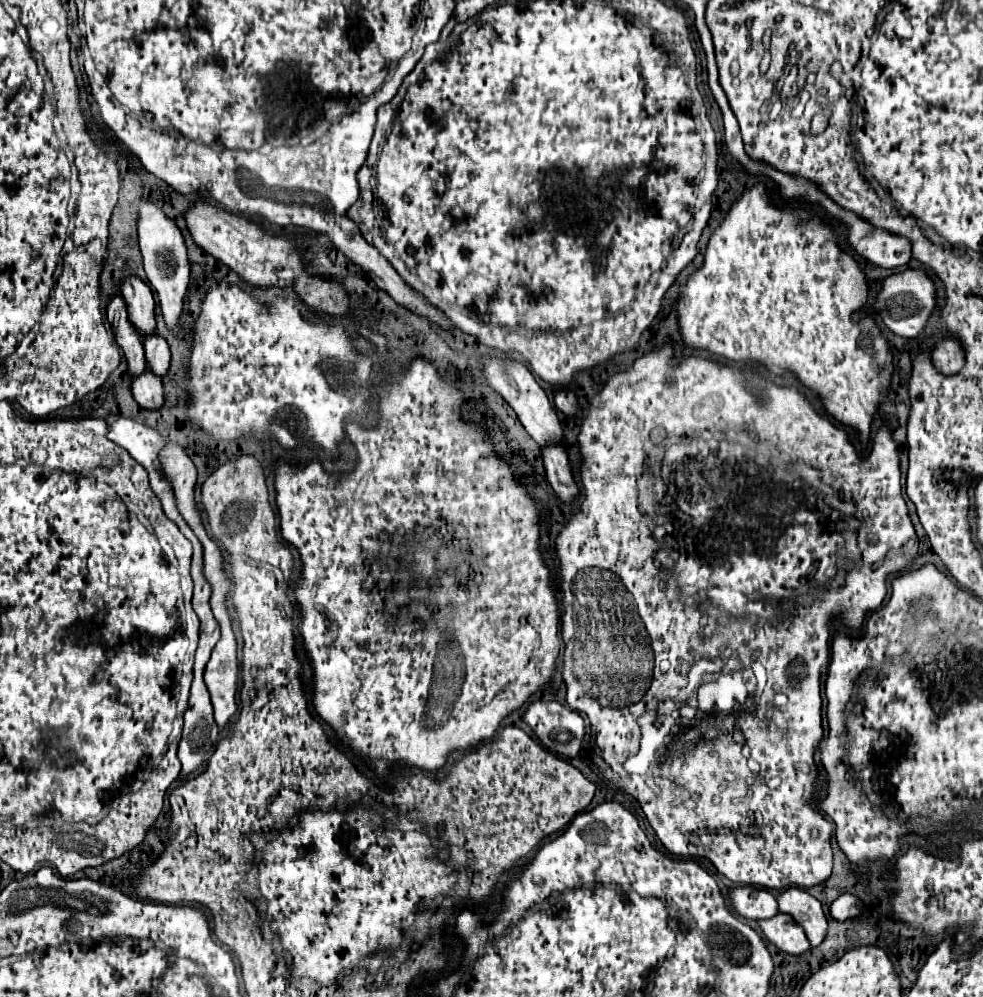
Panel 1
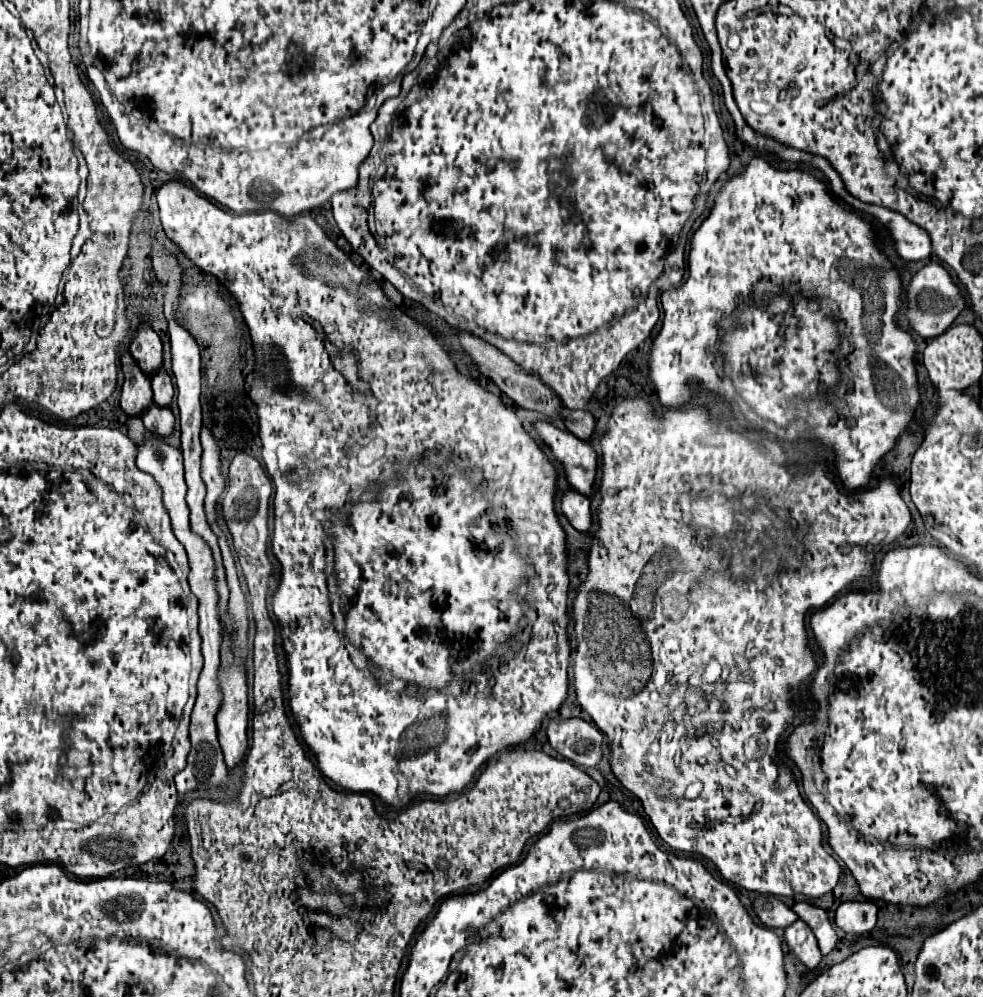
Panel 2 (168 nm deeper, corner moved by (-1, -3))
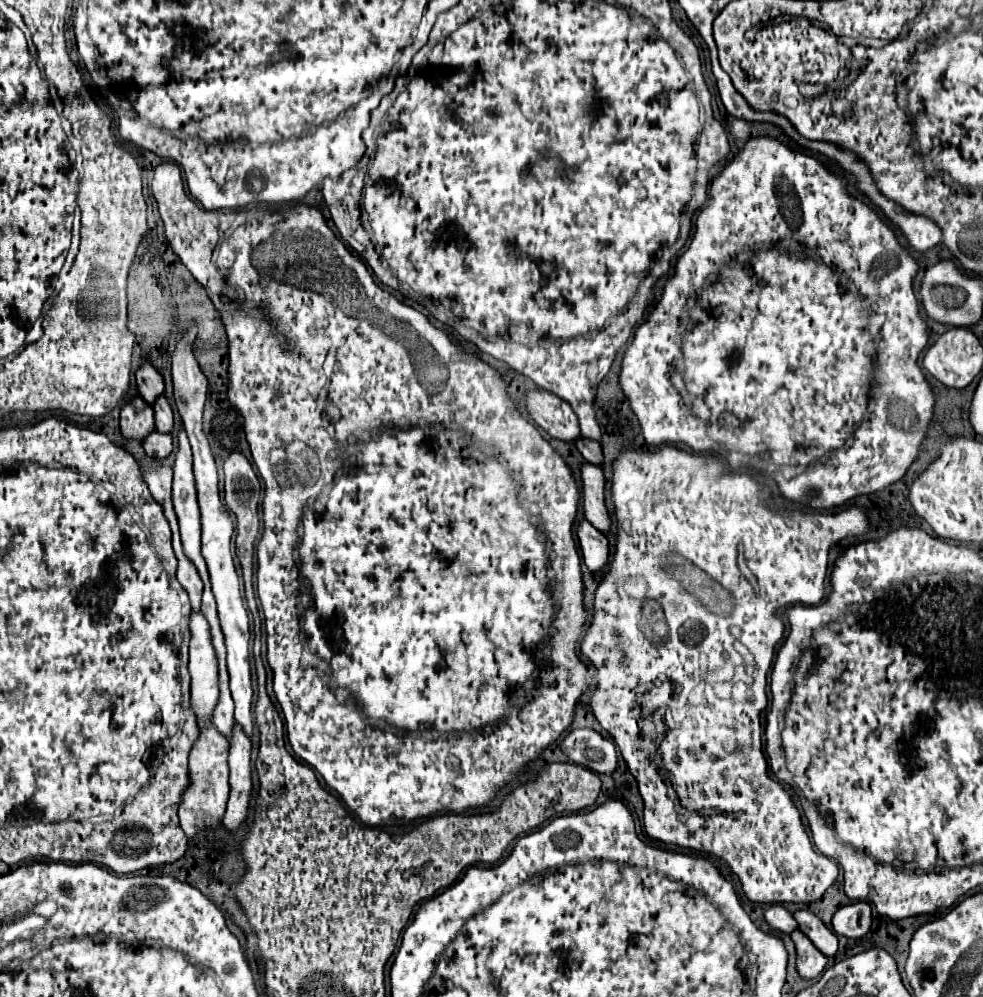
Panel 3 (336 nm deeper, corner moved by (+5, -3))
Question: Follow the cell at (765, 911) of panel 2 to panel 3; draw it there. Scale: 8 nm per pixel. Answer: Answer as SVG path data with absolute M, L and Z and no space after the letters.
M780 904L770 906L770 908L766 910L764 918L766 918L766 922L768 922L774 930L780 930L780 932L786 932L786 934L790 934L790 932L794 932L794 930L798 928L794 916L792 916L784 906L780 906Z

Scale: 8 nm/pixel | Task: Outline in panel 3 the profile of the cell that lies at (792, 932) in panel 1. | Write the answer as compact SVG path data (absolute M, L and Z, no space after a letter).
M794 930L790 934L790 938L796 946L796 970L798 970L798 974L806 980L820 976L828 964L828 958L800 930Z

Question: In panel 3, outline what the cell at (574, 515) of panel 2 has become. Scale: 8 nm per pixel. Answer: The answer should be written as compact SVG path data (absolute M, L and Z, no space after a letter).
M582 520L578 524L578 538L580 538L580 548L582 548L582 558L584 564L588 566L590 572L600 572L608 564L608 554L610 554L610 544L608 538L592 528L588 520Z

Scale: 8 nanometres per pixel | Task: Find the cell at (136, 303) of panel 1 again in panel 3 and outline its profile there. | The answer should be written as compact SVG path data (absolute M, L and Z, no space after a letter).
M146 362L138 372L136 372L136 384L138 384L138 392L140 396L146 400L146 404L154 404L158 396L162 396L164 392L164 378L160 376L160 372Z

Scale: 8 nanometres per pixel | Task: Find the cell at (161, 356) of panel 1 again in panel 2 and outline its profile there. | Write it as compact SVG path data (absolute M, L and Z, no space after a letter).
M164 366L152 372L152 392L154 392L154 402L170 406L172 394L174 394L174 386L172 386L172 378L166 372Z

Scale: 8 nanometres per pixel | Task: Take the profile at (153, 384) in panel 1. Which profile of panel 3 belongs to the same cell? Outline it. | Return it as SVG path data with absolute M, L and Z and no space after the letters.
M152 432L144 442L142 442L146 454L150 458L156 458L156 460L164 460L170 456L172 452L172 438L168 434L160 434L160 432Z

